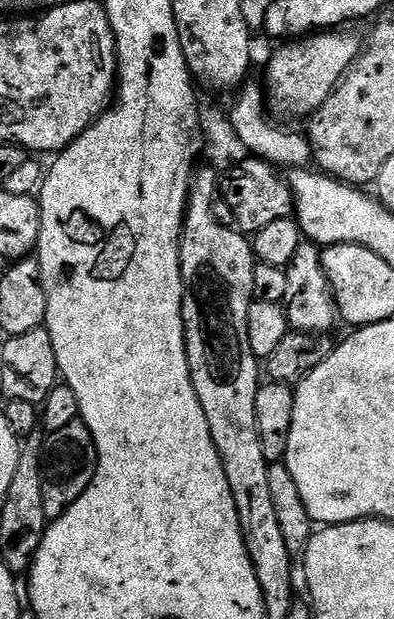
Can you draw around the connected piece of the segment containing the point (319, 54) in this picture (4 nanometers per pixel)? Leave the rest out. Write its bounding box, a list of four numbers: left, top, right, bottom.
[265,30,361,122]

